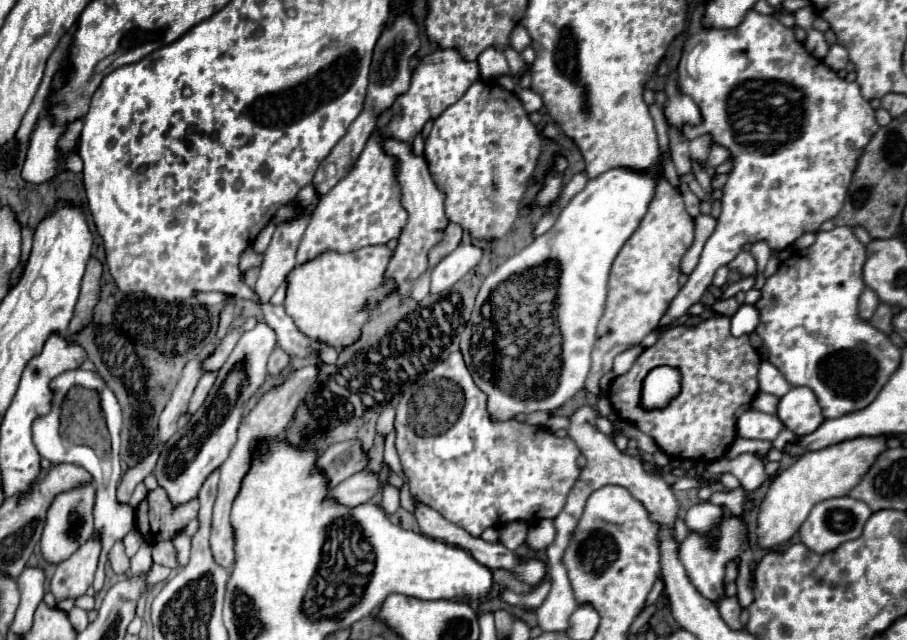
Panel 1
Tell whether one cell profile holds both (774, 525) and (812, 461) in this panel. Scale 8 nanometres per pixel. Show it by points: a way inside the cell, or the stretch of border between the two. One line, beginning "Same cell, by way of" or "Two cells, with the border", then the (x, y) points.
Same cell, by way of (783, 492)

